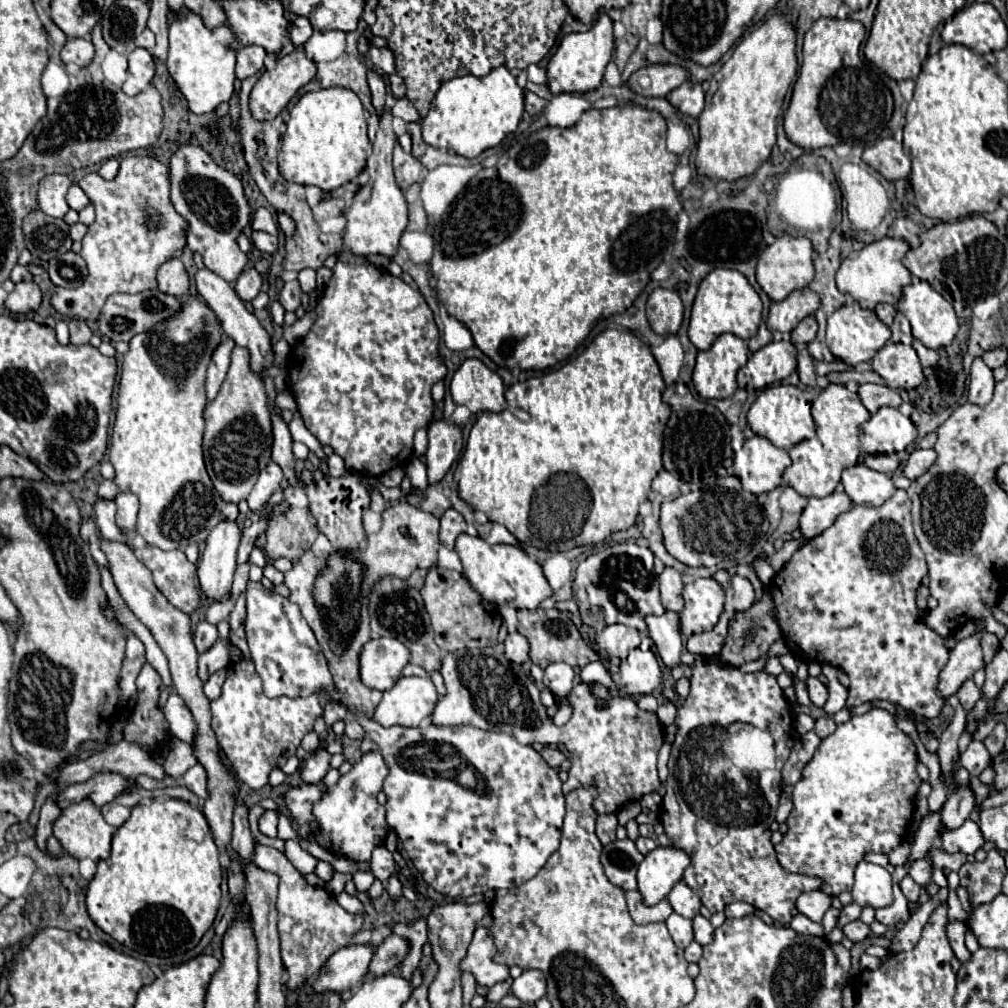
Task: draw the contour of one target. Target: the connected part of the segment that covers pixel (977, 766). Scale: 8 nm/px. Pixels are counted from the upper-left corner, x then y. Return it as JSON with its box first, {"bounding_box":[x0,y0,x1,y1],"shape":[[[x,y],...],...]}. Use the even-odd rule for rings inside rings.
{"bounding_box":[960,741,990,777],"shape":[[[972,741],[964,753],[960,753],[960,765],[968,769],[972,777],[978,777],[990,765],[990,753],[982,741]]]}

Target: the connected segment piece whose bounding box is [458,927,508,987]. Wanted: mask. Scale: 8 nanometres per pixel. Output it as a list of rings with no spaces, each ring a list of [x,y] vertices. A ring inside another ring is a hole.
[[[476,927],[474,939],[468,947],[466,957],[460,961],[460,971],[468,971],[474,975],[478,985],[492,987],[494,983],[508,979],[508,967],[494,963],[492,957],[496,955],[496,947],[492,943],[492,935],[486,927]]]

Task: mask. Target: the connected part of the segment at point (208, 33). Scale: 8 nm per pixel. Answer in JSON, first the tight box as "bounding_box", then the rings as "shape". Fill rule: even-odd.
{"bounding_box":[168,11,236,115],"shape":[[[184,11],[170,25],[170,49],[168,49],[168,71],[174,77],[178,89],[184,93],[188,101],[188,109],[196,115],[214,111],[222,101],[230,101],[234,93],[234,65],[236,51],[230,47],[234,41],[234,33],[230,27],[220,25],[216,29],[208,29],[200,15],[192,11]]]}

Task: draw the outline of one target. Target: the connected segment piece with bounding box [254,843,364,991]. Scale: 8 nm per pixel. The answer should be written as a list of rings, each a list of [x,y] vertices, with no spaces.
[[[256,843],[254,865],[280,877],[278,883],[278,919],[280,919],[280,941],[282,941],[282,961],[288,971],[286,989],[294,991],[302,983],[320,971],[324,961],[338,949],[352,943],[352,935],[360,931],[364,917],[346,913],[336,897],[324,887],[312,887],[306,883],[302,873],[292,867],[284,853]]]

